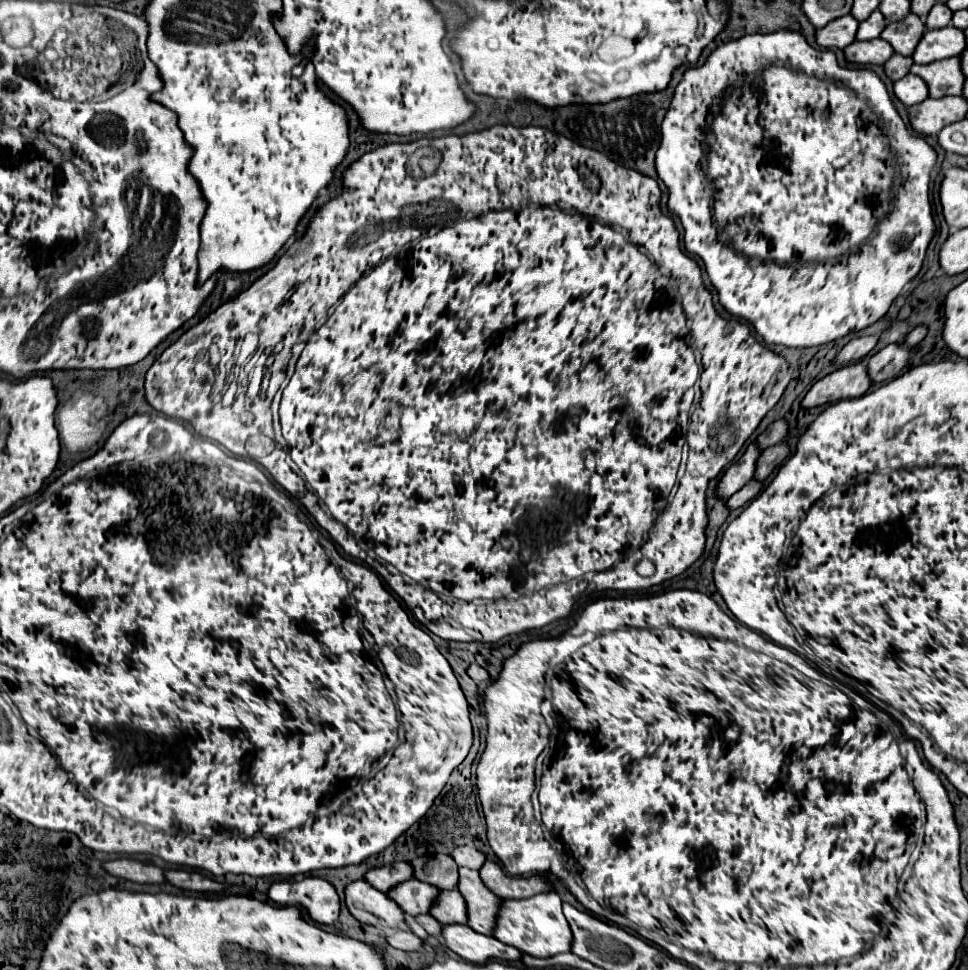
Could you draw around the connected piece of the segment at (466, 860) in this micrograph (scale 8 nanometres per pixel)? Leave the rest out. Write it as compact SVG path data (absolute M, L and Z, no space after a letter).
M459 846L451 854L459 866L467 866L473 870L479 870L485 864L485 854L479 852L475 846Z

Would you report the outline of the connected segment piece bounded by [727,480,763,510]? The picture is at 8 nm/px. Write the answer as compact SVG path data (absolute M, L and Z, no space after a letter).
M751 480L751 482L747 482L739 492L735 492L735 494L727 500L727 506L729 506L731 510L735 510L735 508L747 504L749 500L753 500L753 498L761 492L761 488L763 488L763 482L759 482L759 480Z

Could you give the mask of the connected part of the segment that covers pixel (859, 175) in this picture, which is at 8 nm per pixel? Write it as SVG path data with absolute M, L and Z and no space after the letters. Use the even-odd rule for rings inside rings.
M777 30L769 34L755 32L731 40L727 44L721 44L707 56L705 64L691 66L685 70L679 86L675 88L669 112L665 114L665 120L661 124L661 144L655 156L655 166L659 178L669 190L667 208L671 214L677 214L683 224L685 248L705 262L705 270L709 274L711 284L717 288L721 306L729 314L749 320L755 332L765 340L765 344L783 344L787 348L811 348L829 344L851 332L859 332L877 322L879 318L883 318L889 312L895 298L901 296L905 284L909 284L923 268L927 248L935 236L935 222L931 216L929 202L929 180L931 172L935 170L935 160L937 160L935 150L925 142L924 137L915 134L910 128L908 130L908 126L896 111L893 98L887 92L883 80L873 70L839 66L835 52L809 46L801 32ZM733 76L745 76L745 80L739 82L737 86L725 88L725 84L729 84ZM721 88L725 88L723 98L719 104L715 104L717 92L721 92ZM897 170L903 176L909 176L909 184L905 184L905 188L901 188L899 194L895 196Z

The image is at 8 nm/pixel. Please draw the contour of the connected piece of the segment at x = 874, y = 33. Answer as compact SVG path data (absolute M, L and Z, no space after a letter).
M875 10L867 20L863 20L863 22L859 24L857 40L873 40L873 38L877 38L877 36L883 32L885 26L887 26L885 16L883 16L879 10Z

